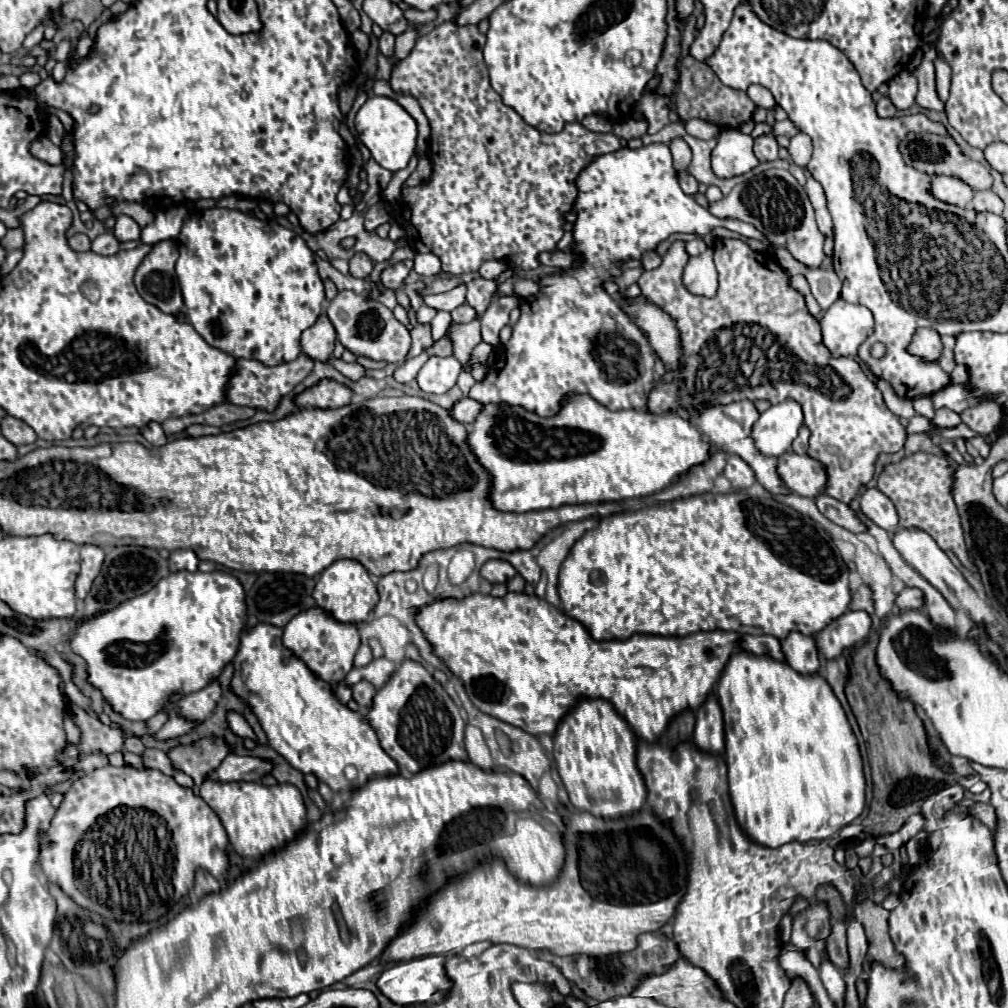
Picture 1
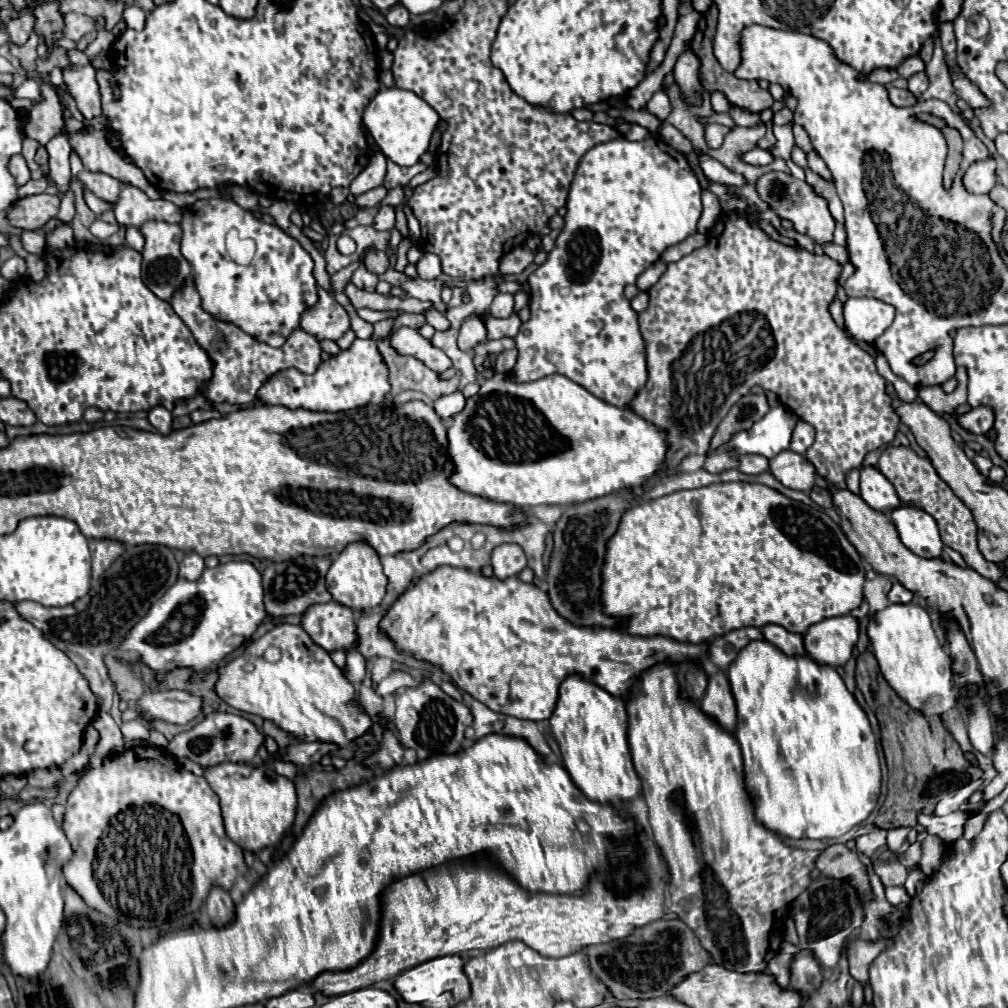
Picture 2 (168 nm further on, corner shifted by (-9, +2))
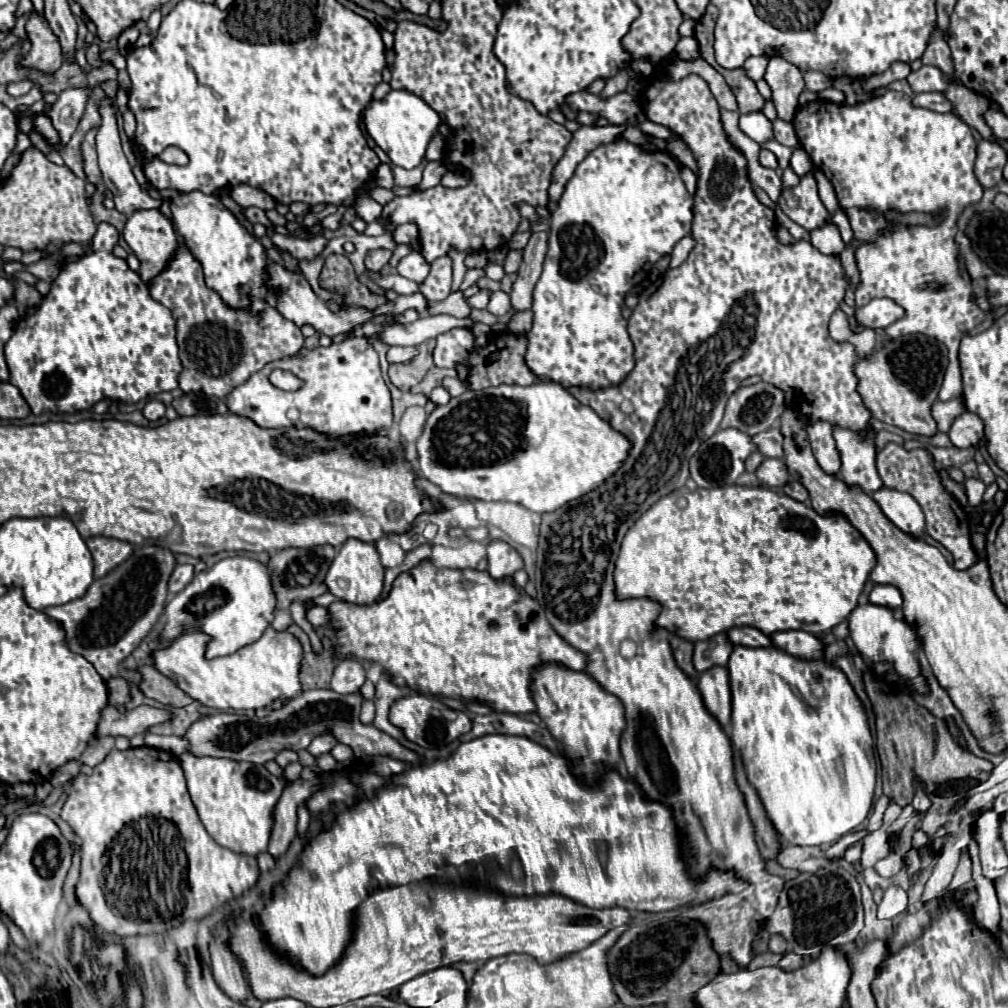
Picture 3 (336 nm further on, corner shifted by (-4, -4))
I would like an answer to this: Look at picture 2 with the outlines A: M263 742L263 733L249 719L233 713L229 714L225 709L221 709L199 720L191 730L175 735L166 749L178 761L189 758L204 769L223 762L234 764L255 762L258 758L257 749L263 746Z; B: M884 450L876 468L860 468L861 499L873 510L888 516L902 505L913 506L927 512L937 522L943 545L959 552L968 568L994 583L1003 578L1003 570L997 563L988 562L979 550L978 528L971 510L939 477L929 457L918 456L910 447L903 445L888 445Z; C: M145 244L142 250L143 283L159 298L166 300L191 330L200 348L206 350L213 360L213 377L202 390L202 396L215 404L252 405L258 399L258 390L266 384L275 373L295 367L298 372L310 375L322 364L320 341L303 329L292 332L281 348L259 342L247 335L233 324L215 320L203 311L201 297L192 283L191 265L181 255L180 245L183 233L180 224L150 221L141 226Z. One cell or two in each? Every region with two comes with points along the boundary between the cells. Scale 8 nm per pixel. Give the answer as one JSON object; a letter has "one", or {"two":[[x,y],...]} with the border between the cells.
{"A":"one","B":{"two":[[877,466],[880,473],[894,487],[896,495],[902,504]]},"C":{"two":[[191,283],[189,282],[182,287],[171,298],[170,303]]}}

